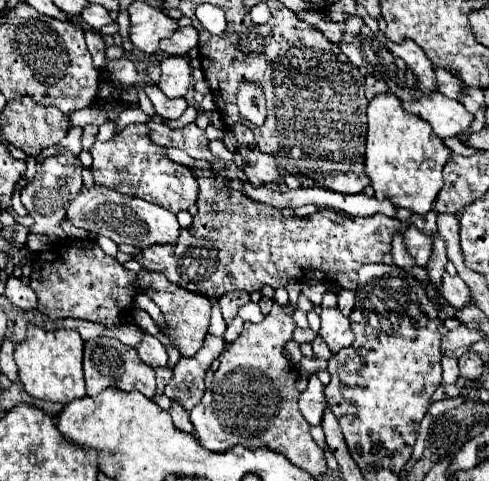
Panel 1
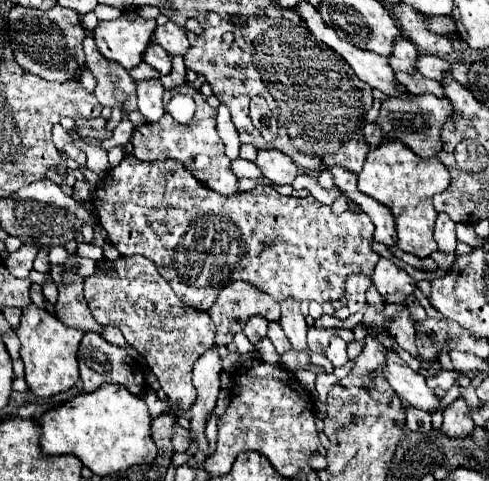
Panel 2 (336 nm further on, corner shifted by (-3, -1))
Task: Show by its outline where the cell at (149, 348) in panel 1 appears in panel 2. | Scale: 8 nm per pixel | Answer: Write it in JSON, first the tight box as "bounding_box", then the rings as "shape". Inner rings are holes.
{"bounding_box":[49,255,103,333],"shape":[[[69,255],[61,265],[51,263],[49,273],[59,289],[57,317],[69,327],[99,333],[103,327],[99,327],[99,323],[95,323],[95,319],[89,315],[89,307],[83,297],[83,281],[95,273],[95,261],[83,259],[79,255]]]}

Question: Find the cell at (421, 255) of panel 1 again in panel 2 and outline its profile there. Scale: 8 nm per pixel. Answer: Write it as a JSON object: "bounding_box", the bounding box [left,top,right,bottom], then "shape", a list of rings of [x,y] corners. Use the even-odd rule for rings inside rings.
{"bounding_box":[373,259,415,303],"shape":[[[379,259],[373,271],[373,285],[385,303],[403,303],[415,291],[415,281],[389,259]]]}

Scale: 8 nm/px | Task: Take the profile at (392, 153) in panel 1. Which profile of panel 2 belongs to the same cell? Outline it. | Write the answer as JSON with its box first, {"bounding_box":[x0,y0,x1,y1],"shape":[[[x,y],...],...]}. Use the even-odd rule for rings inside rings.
{"bounding_box":[357,141,449,257],"shape":[[[399,141],[383,143],[377,149],[371,149],[357,181],[359,191],[391,209],[395,217],[397,247],[417,257],[431,257],[431,253],[437,251],[437,243],[433,239],[433,227],[437,217],[437,211],[433,207],[433,195],[445,191],[447,185],[449,171],[437,157],[421,159]]]}

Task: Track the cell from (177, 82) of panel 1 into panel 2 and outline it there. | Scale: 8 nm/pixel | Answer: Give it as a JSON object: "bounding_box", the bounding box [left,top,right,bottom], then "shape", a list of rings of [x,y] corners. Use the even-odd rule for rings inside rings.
{"bounding_box":[143,43,171,75],"shape":[[[157,43],[147,45],[145,53],[143,53],[143,61],[149,63],[151,67],[155,67],[157,71],[161,71],[161,75],[167,75],[171,71],[171,57],[165,49],[161,49]]]}

